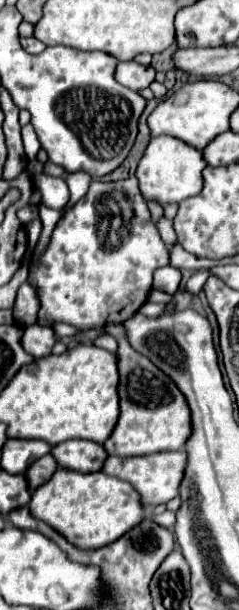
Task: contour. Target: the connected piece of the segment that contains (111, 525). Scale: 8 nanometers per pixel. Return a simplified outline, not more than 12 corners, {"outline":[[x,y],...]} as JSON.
{"outline":[[58,469],[28,507],[74,547],[104,547],[146,517],[104,471]]}

